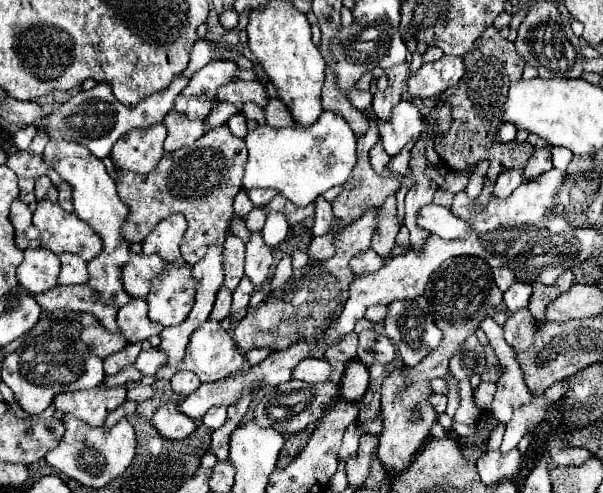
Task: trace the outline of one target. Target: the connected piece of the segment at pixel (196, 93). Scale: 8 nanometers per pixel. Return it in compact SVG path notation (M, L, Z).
M212 61L200 71L194 73L194 77L188 81L188 85L182 89L186 97L210 97L212 107L216 107L216 93L222 85L232 83L238 79L240 67L234 61Z

